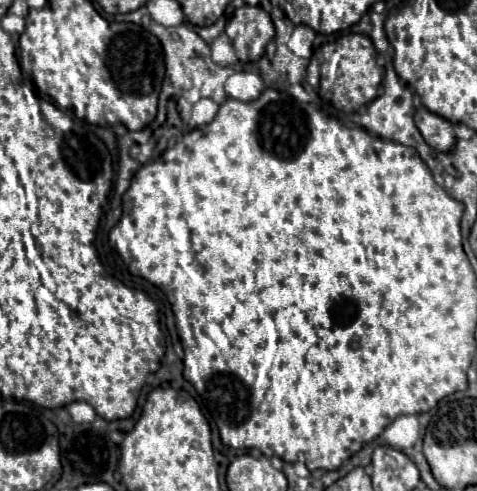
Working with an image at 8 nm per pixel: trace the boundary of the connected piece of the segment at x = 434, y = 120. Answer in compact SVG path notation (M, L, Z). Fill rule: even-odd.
M419 106L415 110L415 124L431 148L441 150L441 152L453 150L455 134L449 120L429 112L425 106Z

